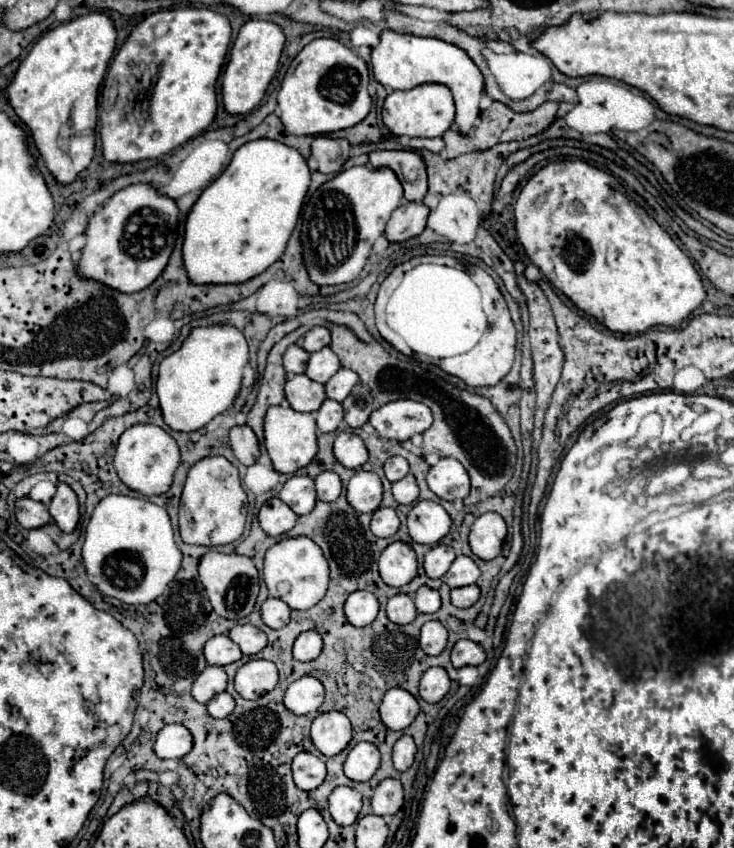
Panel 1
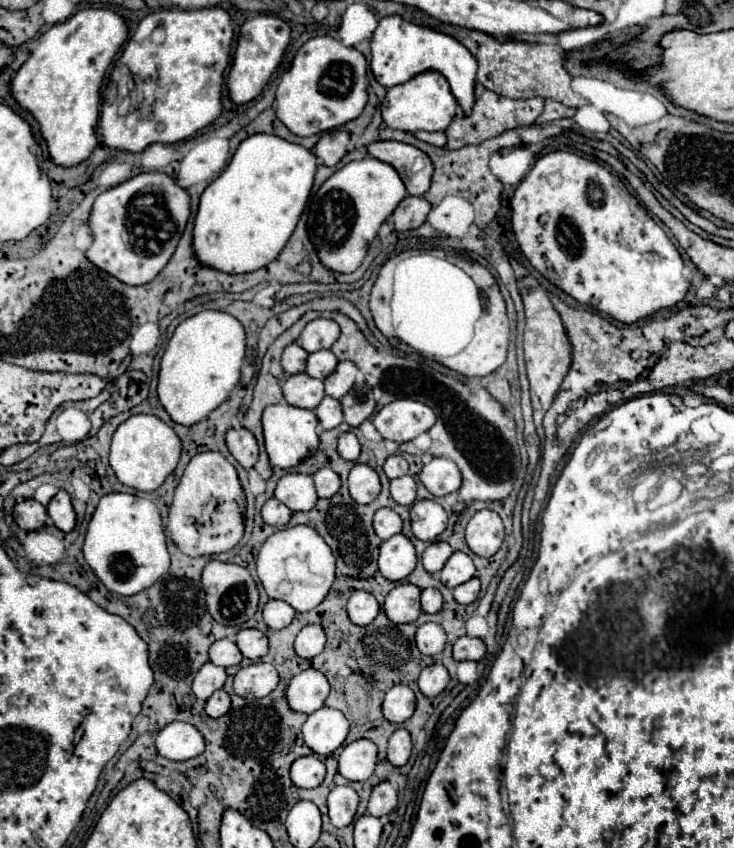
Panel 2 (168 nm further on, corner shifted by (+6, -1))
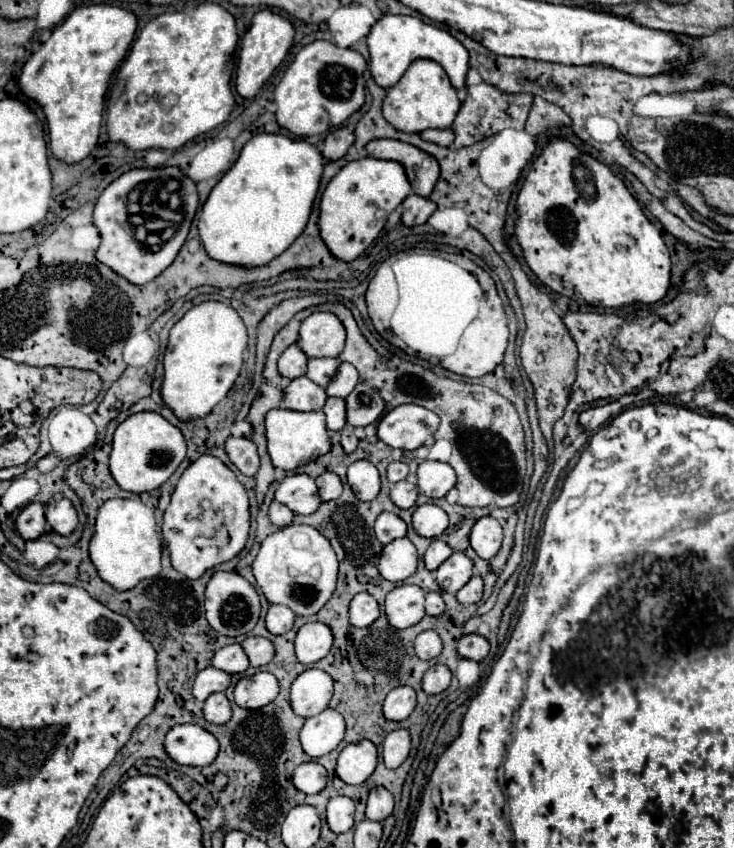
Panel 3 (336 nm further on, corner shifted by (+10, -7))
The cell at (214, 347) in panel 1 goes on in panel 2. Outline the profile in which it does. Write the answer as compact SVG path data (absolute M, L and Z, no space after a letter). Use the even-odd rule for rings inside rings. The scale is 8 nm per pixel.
M201 311L185 319L173 333L159 369L157 395L169 417L191 427L217 409L239 381L245 359L245 331L241 323L223 311Z

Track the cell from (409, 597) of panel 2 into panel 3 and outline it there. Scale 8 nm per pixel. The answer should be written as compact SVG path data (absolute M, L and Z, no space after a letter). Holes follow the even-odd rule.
M397 585L385 599L385 615L395 629L407 629L425 617L425 593L419 585Z

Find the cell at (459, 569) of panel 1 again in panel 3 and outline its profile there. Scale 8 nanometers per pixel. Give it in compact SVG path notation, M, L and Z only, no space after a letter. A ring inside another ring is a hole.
M453 553L445 565L439 565L435 571L435 579L441 589L449 593L457 593L471 577L475 575L475 565L465 553Z

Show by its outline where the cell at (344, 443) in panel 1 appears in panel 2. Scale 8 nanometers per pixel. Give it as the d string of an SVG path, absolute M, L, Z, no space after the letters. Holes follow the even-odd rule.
M347 431L347 433L341 433L339 439L337 439L337 453L347 459L347 461L357 461L359 457L359 451L361 451L361 445L355 437L353 431Z

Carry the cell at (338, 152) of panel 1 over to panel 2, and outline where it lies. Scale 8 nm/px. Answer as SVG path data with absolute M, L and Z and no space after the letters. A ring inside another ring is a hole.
M329 131L329 133L321 135L313 153L315 153L315 157L319 159L321 165L335 167L343 159L343 155L347 153L347 145L349 145L349 133Z

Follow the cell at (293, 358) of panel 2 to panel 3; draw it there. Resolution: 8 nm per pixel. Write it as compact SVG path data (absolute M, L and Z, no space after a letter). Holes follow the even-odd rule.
M291 345L279 357L279 373L289 379L301 377L307 373L307 361L309 357L297 345Z

